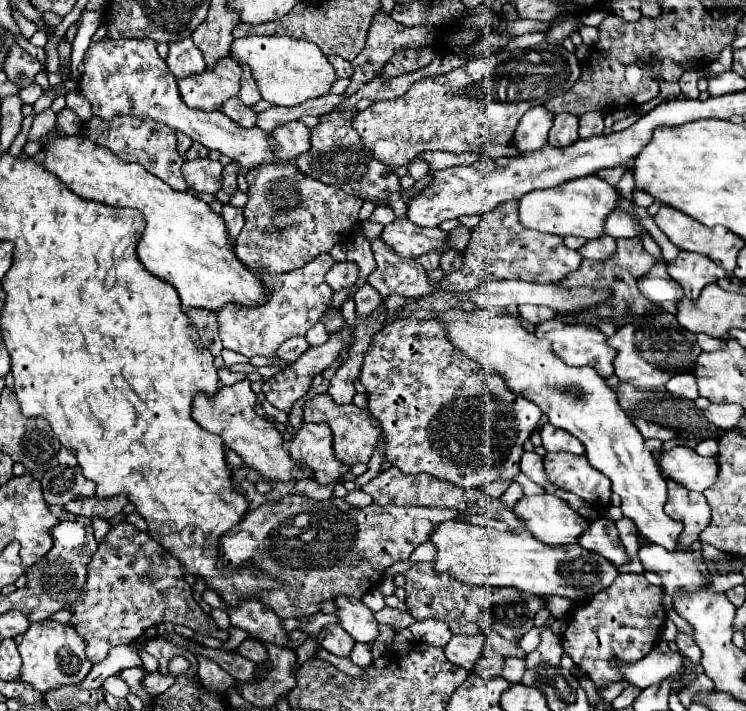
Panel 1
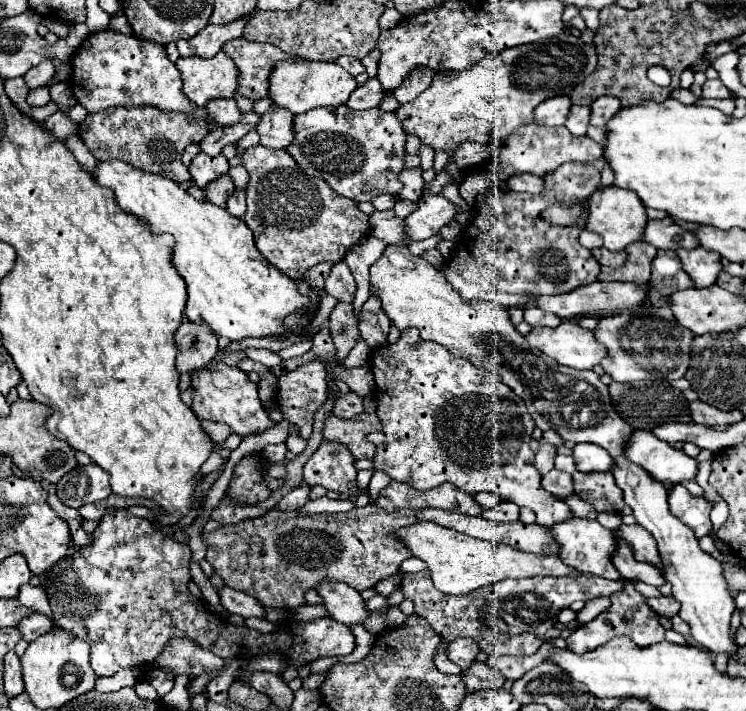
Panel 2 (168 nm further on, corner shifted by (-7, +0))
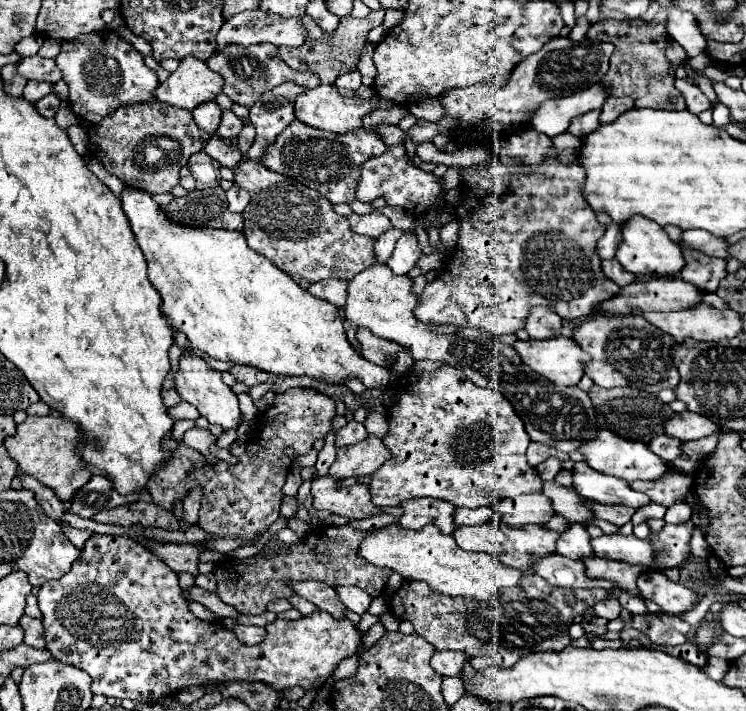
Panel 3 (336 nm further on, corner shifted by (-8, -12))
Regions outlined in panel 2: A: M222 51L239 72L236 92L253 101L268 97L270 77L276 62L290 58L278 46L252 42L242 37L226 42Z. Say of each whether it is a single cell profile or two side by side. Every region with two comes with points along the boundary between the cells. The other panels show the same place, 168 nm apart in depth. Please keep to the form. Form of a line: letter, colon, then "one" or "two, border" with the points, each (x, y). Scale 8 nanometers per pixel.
A: one

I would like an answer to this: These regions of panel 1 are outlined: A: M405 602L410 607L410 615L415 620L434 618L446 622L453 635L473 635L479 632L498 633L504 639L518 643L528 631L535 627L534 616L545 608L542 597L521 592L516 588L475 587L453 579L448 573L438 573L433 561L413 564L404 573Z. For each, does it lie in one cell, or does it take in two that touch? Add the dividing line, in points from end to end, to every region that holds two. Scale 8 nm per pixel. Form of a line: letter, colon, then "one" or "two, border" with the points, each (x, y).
A: one

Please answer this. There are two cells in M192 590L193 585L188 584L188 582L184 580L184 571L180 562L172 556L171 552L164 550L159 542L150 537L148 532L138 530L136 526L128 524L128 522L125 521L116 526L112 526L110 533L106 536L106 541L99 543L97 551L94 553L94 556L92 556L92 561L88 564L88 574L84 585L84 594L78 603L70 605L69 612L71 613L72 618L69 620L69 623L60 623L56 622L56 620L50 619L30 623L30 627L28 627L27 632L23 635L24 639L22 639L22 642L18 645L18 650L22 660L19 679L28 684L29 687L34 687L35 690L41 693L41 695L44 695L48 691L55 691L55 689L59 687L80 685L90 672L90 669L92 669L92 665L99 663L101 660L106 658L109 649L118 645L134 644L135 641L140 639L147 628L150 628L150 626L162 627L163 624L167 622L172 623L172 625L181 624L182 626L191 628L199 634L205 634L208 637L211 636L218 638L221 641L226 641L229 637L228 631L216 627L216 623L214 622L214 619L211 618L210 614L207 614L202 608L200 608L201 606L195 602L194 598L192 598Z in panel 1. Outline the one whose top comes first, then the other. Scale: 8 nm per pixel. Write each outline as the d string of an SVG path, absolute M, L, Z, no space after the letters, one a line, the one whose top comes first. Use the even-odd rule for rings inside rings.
M121 522L116 526L112 526L110 529L110 533L106 536L106 541L101 542L98 545L97 551L92 556L92 561L88 564L88 574L84 585L84 594L82 599L78 601L78 603L70 605L69 612L71 613L71 620L69 623L78 631L79 636L84 638L86 645L86 657L92 664L99 663L101 660L104 660L108 655L109 649L116 647L118 645L131 645L134 644L135 641L140 639L147 628L158 626L162 627L165 623L172 623L172 625L181 624L182 626L187 626L191 628L195 632L199 634L205 634L208 637L218 638L221 641L226 641L228 636L228 631L222 630L216 627L216 623L214 619L211 618L210 614L207 614L201 606L195 602L194 598L192 598L193 585L188 584L186 580L184 580L184 571L180 562L172 556L171 552L167 552L162 548L162 545L159 544L154 538L150 537L148 532L138 530L136 526L133 524L128 524L128 522Z
M50 619L31 622L23 638L18 645L22 660L19 679L29 687L34 687L41 695L59 687L80 685L92 669L93 664L86 657L87 643L70 623Z

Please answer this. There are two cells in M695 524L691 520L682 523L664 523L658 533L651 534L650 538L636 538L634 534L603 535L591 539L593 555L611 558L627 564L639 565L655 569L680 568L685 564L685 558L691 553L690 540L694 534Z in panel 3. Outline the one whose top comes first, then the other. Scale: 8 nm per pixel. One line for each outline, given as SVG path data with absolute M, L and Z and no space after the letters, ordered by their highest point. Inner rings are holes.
M691 520L682 523L664 523L650 539L655 553L655 569L680 568L691 553L690 540L695 524Z
M634 534L603 535L591 539L593 555L611 558L639 567L655 567L655 553L651 539L636 538Z

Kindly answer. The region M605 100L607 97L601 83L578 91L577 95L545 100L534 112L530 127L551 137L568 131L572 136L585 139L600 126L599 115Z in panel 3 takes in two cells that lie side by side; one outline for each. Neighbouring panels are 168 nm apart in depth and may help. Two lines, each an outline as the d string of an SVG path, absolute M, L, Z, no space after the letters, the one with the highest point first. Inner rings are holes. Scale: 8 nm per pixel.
M601 83L578 91L577 95L545 100L534 112L531 128L547 136L567 132L572 119L594 109L601 109L607 97Z
M594 109L580 116L575 116L567 130L568 133L580 139L588 137L589 134L592 134L600 126L600 111L601 109Z

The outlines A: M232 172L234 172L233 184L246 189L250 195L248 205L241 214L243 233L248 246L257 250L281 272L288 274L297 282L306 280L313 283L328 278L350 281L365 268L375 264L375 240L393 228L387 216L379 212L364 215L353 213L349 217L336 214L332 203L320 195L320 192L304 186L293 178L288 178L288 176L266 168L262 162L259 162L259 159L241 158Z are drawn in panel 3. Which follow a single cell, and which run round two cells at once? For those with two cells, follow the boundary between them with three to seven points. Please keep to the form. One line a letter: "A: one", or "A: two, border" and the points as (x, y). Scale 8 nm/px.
A: two, border (348, 217), (349, 225), (354, 231), (367, 235), (374, 240)

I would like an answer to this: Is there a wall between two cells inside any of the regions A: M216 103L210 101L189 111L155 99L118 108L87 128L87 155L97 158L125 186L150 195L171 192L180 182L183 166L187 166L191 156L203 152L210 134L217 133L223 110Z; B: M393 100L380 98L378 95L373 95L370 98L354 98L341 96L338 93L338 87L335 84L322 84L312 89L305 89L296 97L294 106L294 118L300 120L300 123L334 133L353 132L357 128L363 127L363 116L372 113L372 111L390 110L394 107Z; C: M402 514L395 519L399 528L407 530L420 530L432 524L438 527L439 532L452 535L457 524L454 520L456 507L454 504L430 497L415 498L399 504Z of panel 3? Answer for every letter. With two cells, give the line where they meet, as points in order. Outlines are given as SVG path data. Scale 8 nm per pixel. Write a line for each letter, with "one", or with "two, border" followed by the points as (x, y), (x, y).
A: two, border (191, 111), (193, 120), (209, 134)
B: one
C: one

